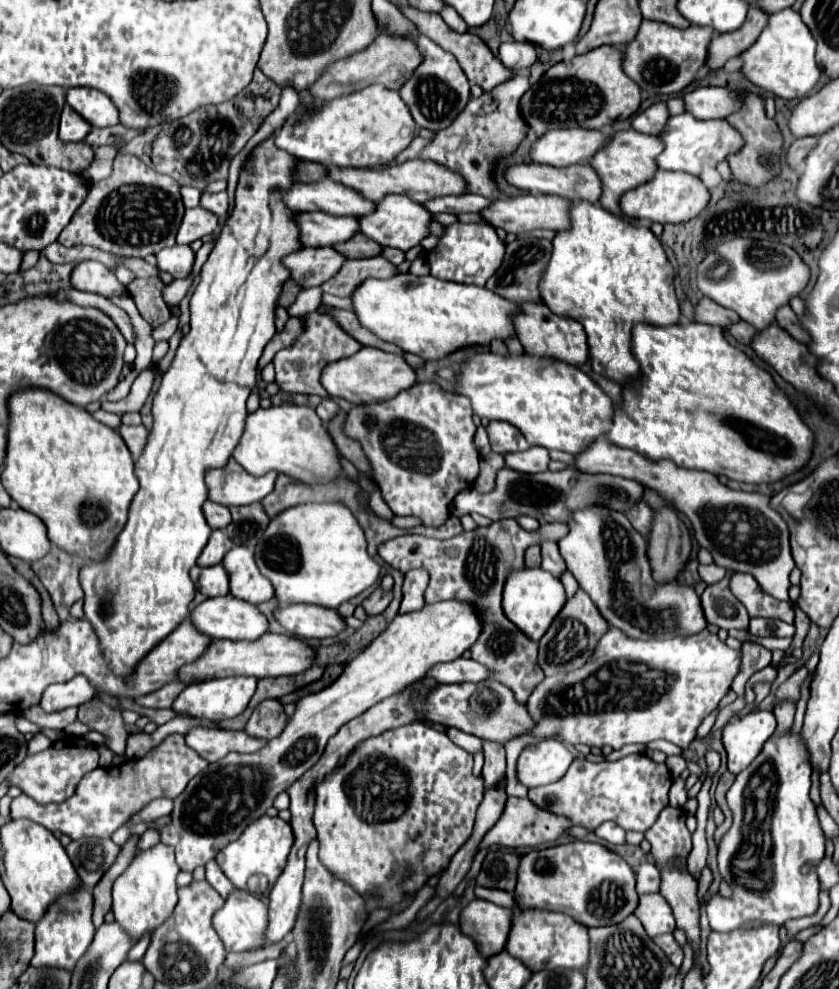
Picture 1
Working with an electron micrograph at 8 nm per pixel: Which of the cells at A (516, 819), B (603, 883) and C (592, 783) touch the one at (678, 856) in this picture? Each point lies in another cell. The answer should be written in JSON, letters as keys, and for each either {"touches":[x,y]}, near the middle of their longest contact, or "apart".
{"A":"apart","B":"apart","C":{"touches":[656,819]}}

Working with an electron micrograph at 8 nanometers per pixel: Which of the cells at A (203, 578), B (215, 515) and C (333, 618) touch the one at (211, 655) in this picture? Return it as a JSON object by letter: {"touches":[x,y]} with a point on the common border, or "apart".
{"A":"apart","B":"apart","C":{"touches":[294,635]}}

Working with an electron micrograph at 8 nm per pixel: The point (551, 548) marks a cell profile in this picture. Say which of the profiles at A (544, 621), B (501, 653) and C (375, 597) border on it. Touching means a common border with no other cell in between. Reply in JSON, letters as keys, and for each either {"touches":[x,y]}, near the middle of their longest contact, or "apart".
{"A":{"touches":[550,572]},"B":{"touches":[549,540]},"C":"apart"}

